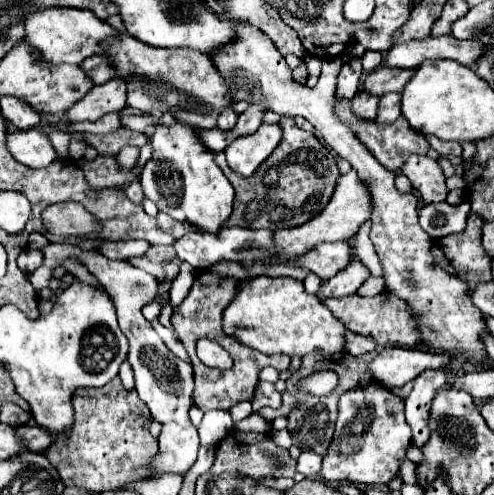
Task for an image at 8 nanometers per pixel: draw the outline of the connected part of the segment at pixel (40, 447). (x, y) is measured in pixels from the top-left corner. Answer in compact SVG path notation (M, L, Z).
M21 426L17 428L17 434L27 442L31 452L43 452L53 442L51 434L47 430L41 430L41 426Z

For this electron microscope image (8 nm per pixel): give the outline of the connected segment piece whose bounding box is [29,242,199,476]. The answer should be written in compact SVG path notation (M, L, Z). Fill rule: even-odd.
M51 242L41 252L43 252L43 264L29 276L35 290L47 288L49 280L53 278L53 270L59 268L65 260L79 260L105 286L107 294L115 300L119 326L129 340L127 360L131 362L133 370L135 370L135 390L137 390L139 398L149 406L151 416L155 420L163 422L163 430L159 436L159 452L151 462L153 476L159 472L185 474L187 468L195 462L197 450L199 450L197 428L189 420L191 394L195 388L195 380L193 380L193 366L189 362L177 358L175 354L171 354L169 348L159 338L159 334L153 330L153 326L141 314L141 308L145 304L153 302L159 282L145 270L135 268L125 260L109 260L103 254L99 254L97 250L83 250L79 246ZM59 248L67 248L67 250L59 252Z

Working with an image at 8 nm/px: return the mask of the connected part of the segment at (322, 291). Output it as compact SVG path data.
M355 260L351 262L345 270L341 270L341 274L335 274L333 278L329 278L327 282L321 284L317 298L319 300L327 300L327 298L343 298L343 296L351 296L357 292L357 288L371 276L371 272L365 268L363 262Z

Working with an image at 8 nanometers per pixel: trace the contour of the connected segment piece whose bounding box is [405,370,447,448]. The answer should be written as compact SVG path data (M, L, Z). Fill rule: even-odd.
M427 370L417 380L413 380L413 384L415 386L413 386L411 394L405 398L405 416L407 416L407 424L413 430L413 444L417 448L421 448L429 440L429 434L431 434L431 430L427 428L427 424L429 424L429 410L431 410L433 394L437 394L441 388L447 386L447 374L443 370Z

